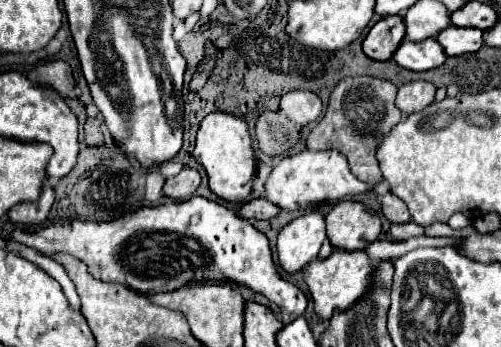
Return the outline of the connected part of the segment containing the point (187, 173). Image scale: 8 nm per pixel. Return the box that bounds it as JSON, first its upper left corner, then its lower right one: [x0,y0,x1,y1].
[164,166,200,200]

